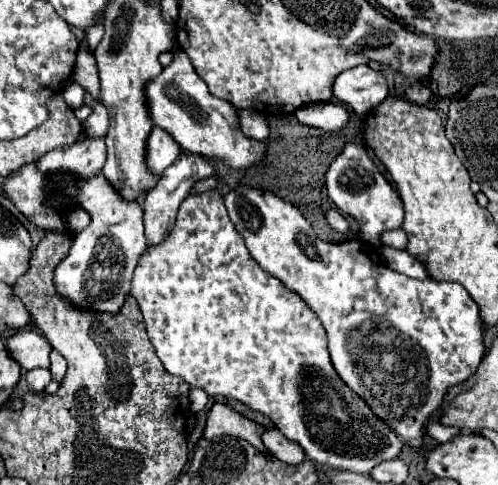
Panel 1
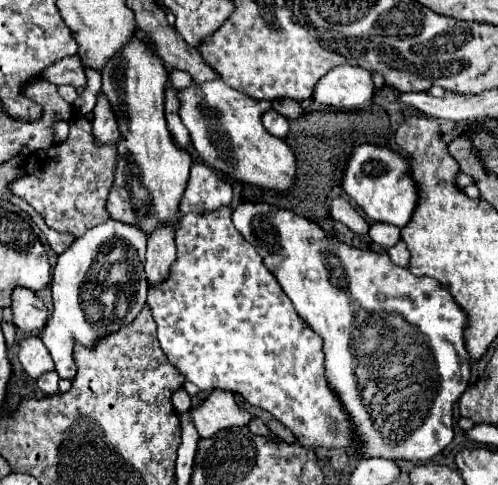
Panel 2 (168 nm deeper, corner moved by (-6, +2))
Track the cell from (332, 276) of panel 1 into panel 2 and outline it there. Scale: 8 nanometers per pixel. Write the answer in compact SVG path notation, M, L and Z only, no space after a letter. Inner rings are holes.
M242 202L234 214L232 214L234 226L238 228L238 232L256 248L256 252L262 256L266 268L272 268L272 274L276 276L276 280L280 282L284 294L292 300L296 312L300 314L300 318L304 318L304 322L322 338L324 342L324 372L326 372L326 380L328 386L332 388L332 392L336 394L336 398L340 400L344 412L348 414L358 446L356 452L362 458L388 458L388 460L412 460L412 462L424 462L432 456L436 456L438 452L442 452L454 438L454 402L462 396L462 392L468 386L468 378L470 378L470 358L464 346L464 326L468 322L468 318L464 316L464 310L460 306L456 306L456 302L450 298L450 294L446 292L446 288L442 288L436 280L428 278L428 276L414 276L412 272L408 272L408 268L396 266L388 254L376 254L372 250L360 250L354 246L348 246L332 236L328 236L318 224L296 216L290 210L276 210L268 204L252 204L252 202Z

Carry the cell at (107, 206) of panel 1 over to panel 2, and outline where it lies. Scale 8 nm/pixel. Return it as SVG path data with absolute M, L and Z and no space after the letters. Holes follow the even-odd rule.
M106 220L76 238L72 246L58 256L52 284L54 312L42 328L42 342L60 378L72 380L76 376L76 362L72 358L76 344L92 348L100 338L130 324L144 308L148 294L148 284L144 284L146 238L148 236L138 232L138 228Z

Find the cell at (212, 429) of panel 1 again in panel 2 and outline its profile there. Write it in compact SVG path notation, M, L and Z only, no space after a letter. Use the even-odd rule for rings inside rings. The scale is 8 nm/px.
M228 390L210 392L196 408L190 410L190 416L202 438L210 438L218 430L246 426L250 422L250 414L236 404L234 394Z

